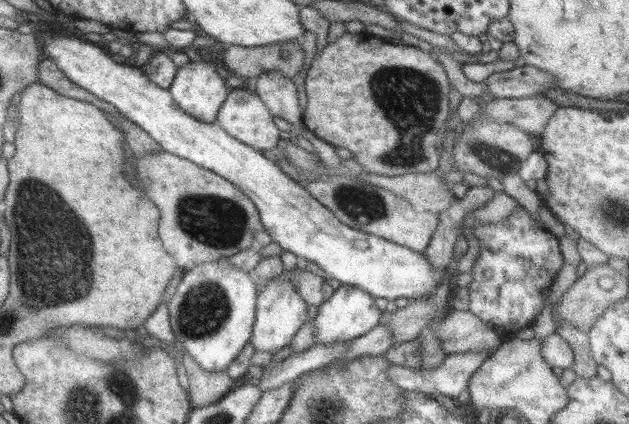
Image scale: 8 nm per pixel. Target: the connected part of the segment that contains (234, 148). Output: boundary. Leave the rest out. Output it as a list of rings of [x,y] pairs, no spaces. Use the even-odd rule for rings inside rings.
[[[48,29],[39,32],[40,56],[50,58],[73,84],[109,103],[123,117],[142,128],[163,151],[187,159],[239,189],[255,206],[263,230],[282,252],[289,251],[314,262],[327,278],[360,288],[372,298],[385,298],[387,301],[432,295],[447,278],[447,273],[434,267],[424,252],[343,225],[331,210],[283,174],[261,152],[235,140],[216,121],[203,122],[185,114],[175,104],[169,89],[153,84],[141,68],[111,60],[109,53],[93,43],[53,35]]]

